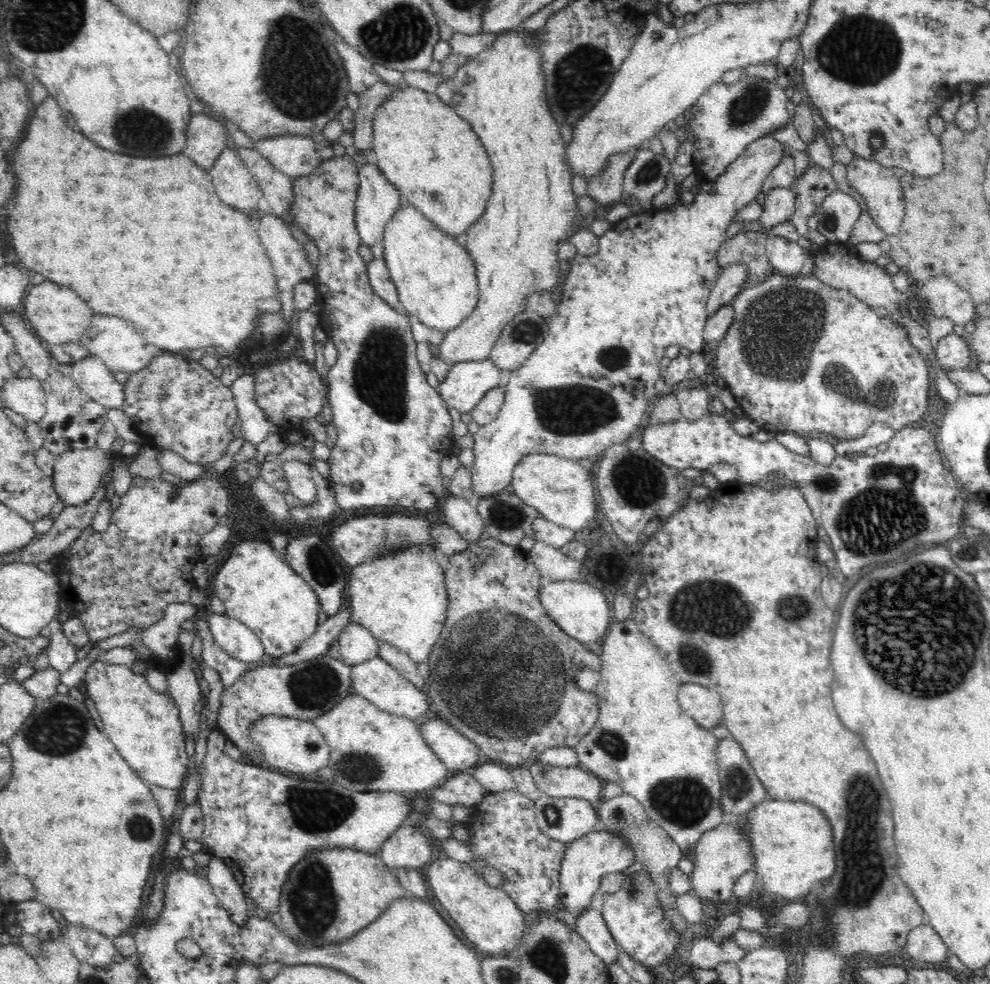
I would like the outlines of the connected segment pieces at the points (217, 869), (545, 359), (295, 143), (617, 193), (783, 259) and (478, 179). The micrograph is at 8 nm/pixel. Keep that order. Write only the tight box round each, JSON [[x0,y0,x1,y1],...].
[[202,854,250,924],[469,134,791,500],[254,135,320,177],[586,149,635,206],[764,236,811,275],[372,83,493,236]]

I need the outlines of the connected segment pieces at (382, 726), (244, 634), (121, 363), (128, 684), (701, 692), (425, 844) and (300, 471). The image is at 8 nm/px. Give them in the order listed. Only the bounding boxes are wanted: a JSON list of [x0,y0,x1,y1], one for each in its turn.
[[312,692,454,796],[207,611,266,663],[80,315,162,372],[78,661,191,790],[677,682,722,730],[378,826,432,870],[280,460,321,504]]

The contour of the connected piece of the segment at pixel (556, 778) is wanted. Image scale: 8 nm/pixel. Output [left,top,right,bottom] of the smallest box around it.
[527,759,604,809]

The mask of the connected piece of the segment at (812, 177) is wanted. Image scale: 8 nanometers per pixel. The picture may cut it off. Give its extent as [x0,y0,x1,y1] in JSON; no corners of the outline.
[790,165,838,236]

